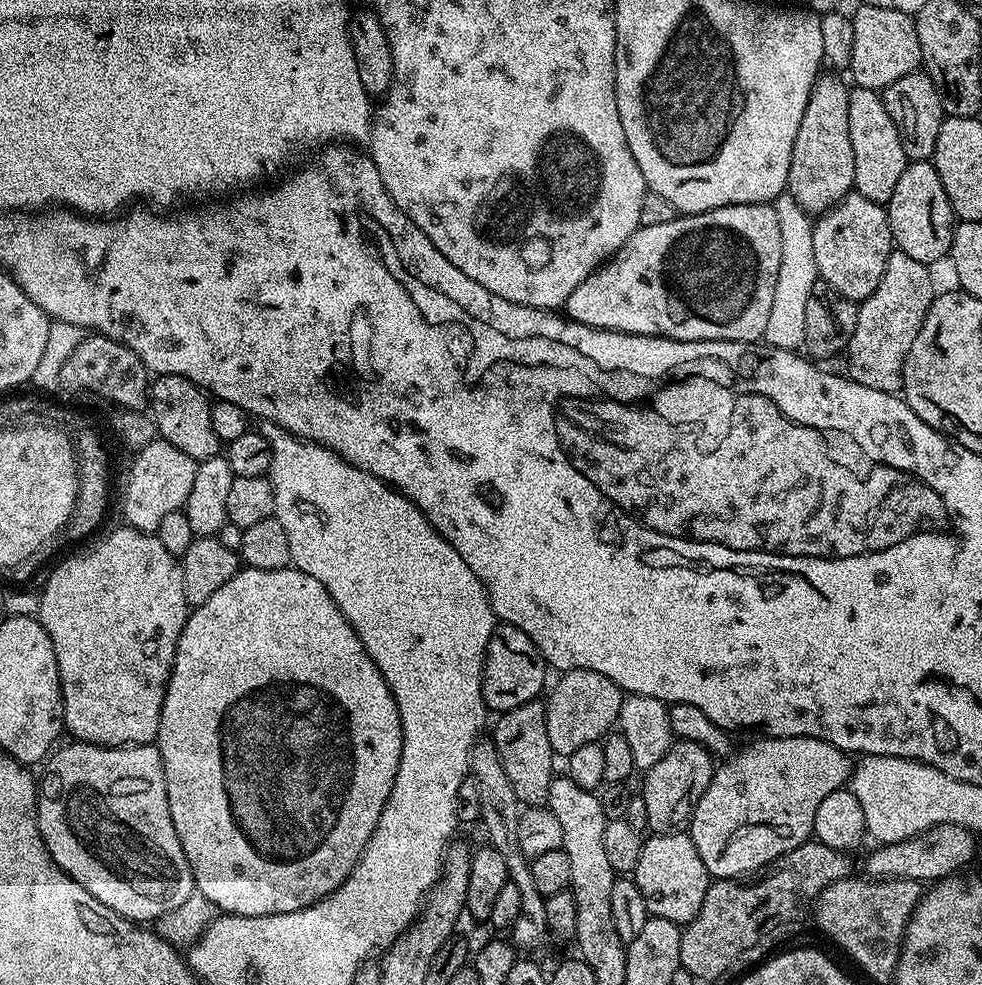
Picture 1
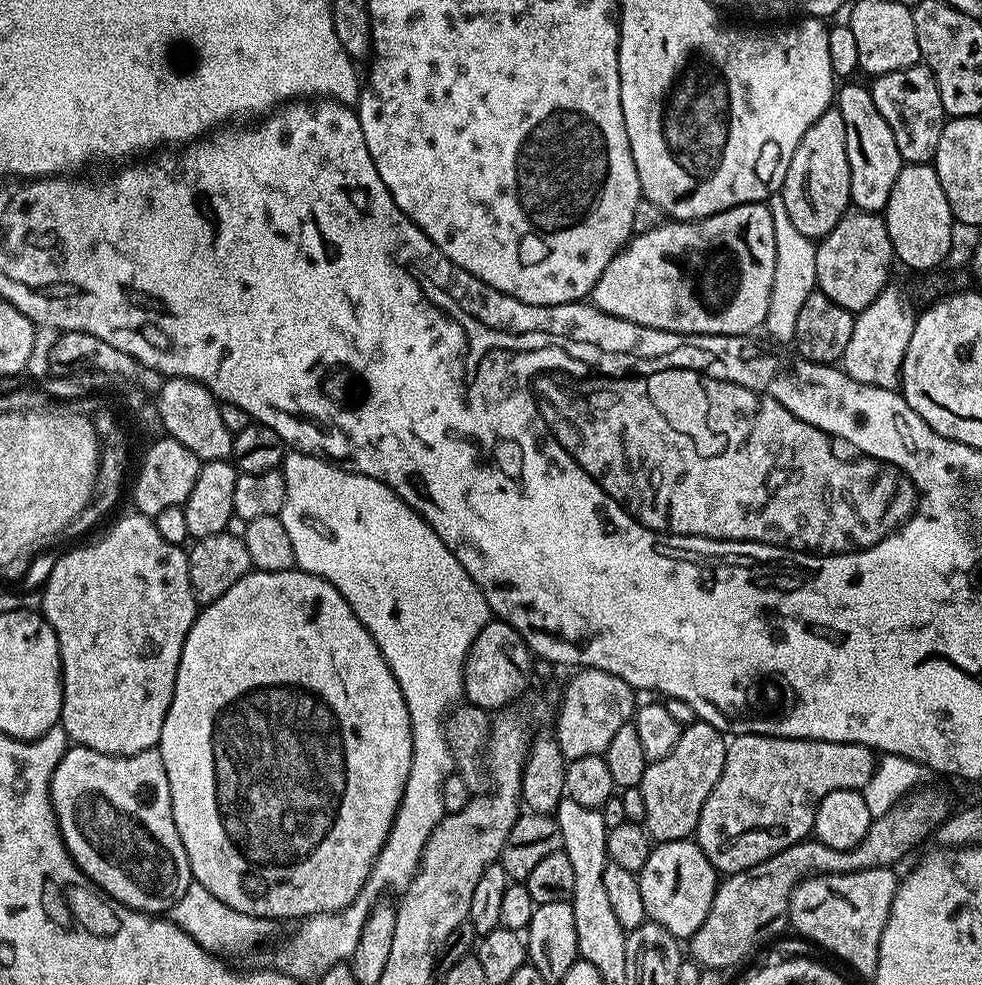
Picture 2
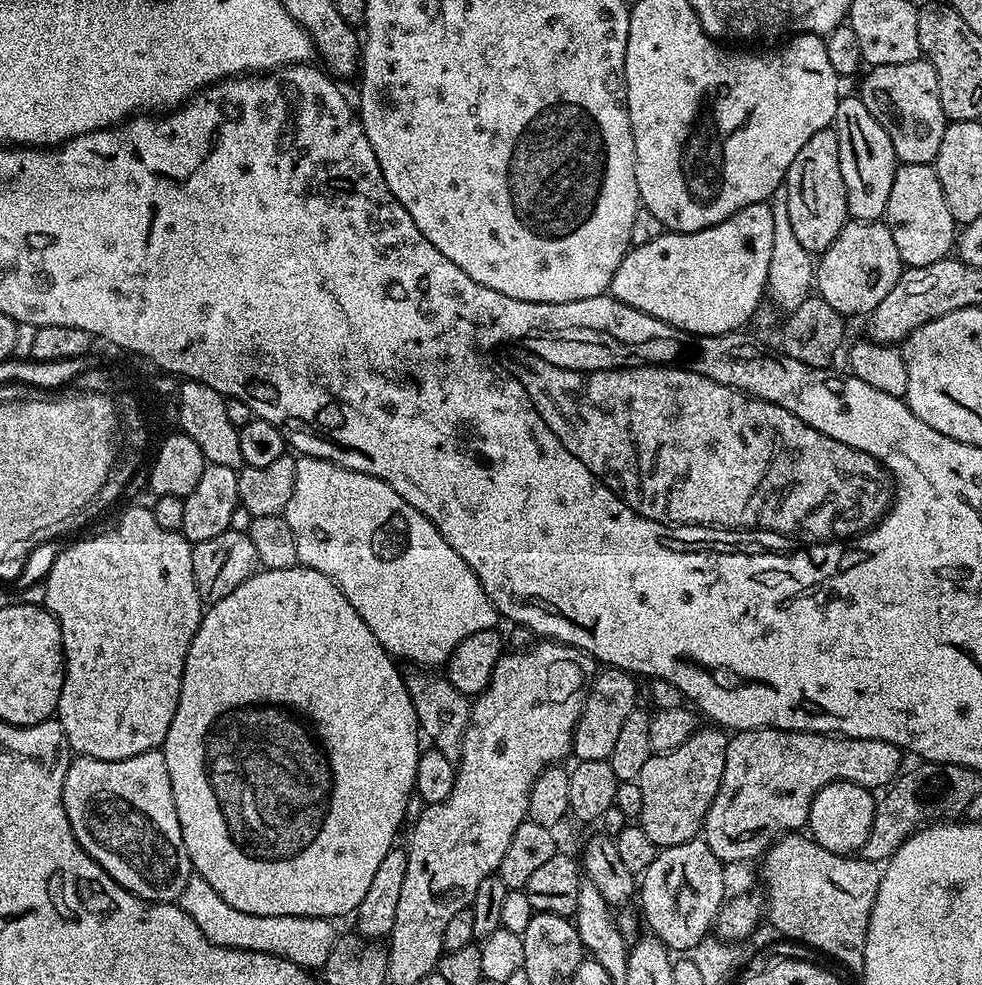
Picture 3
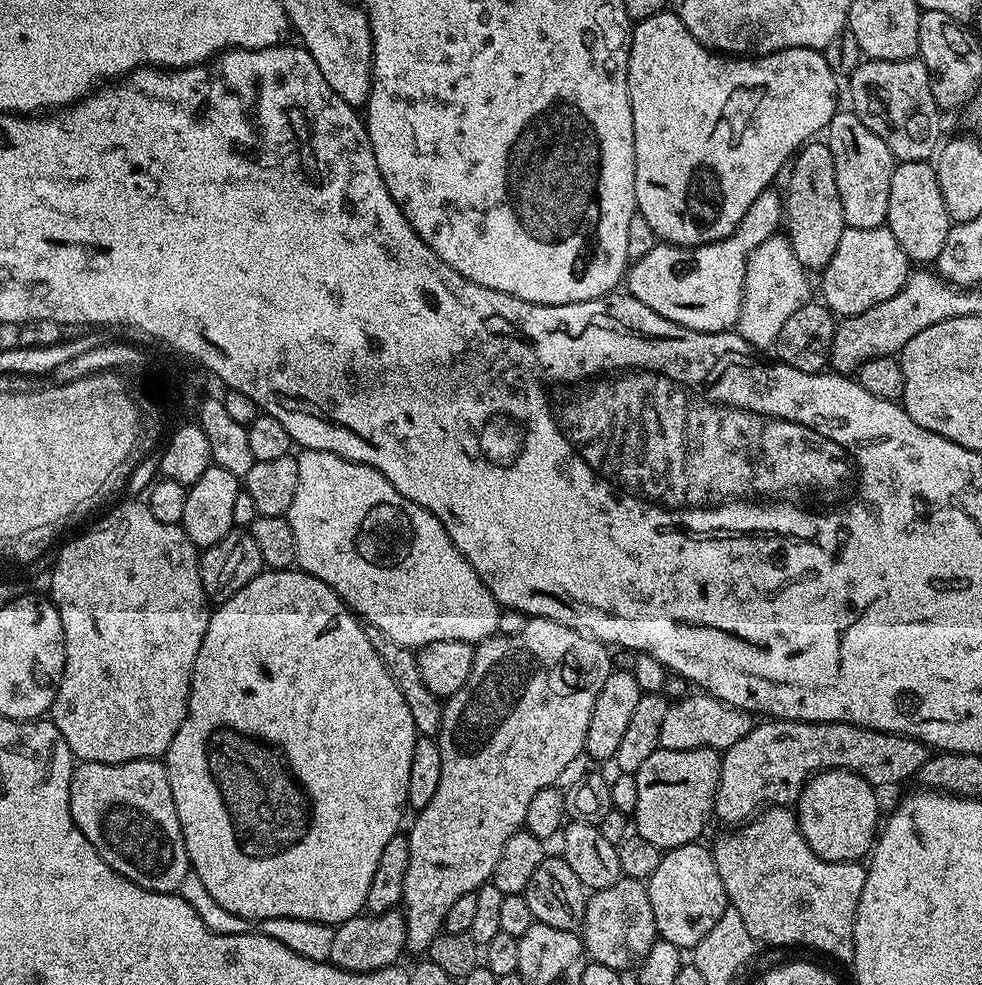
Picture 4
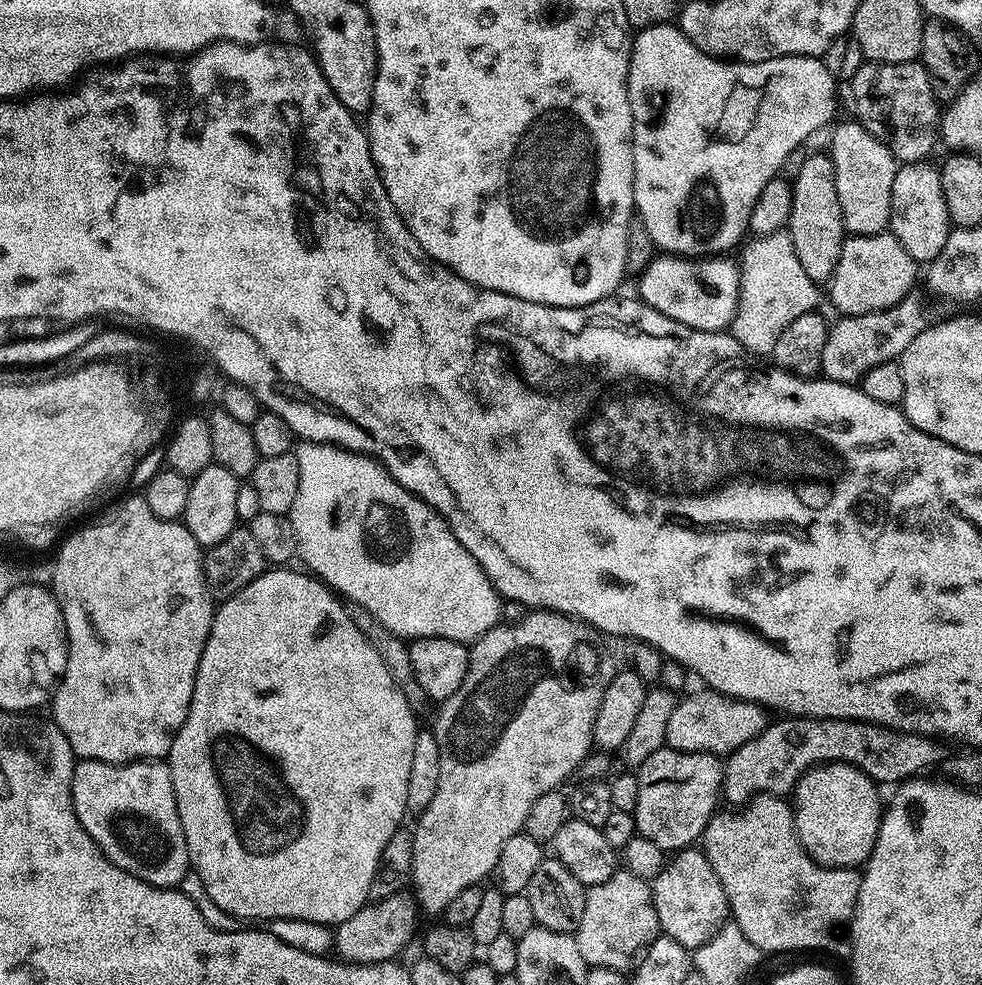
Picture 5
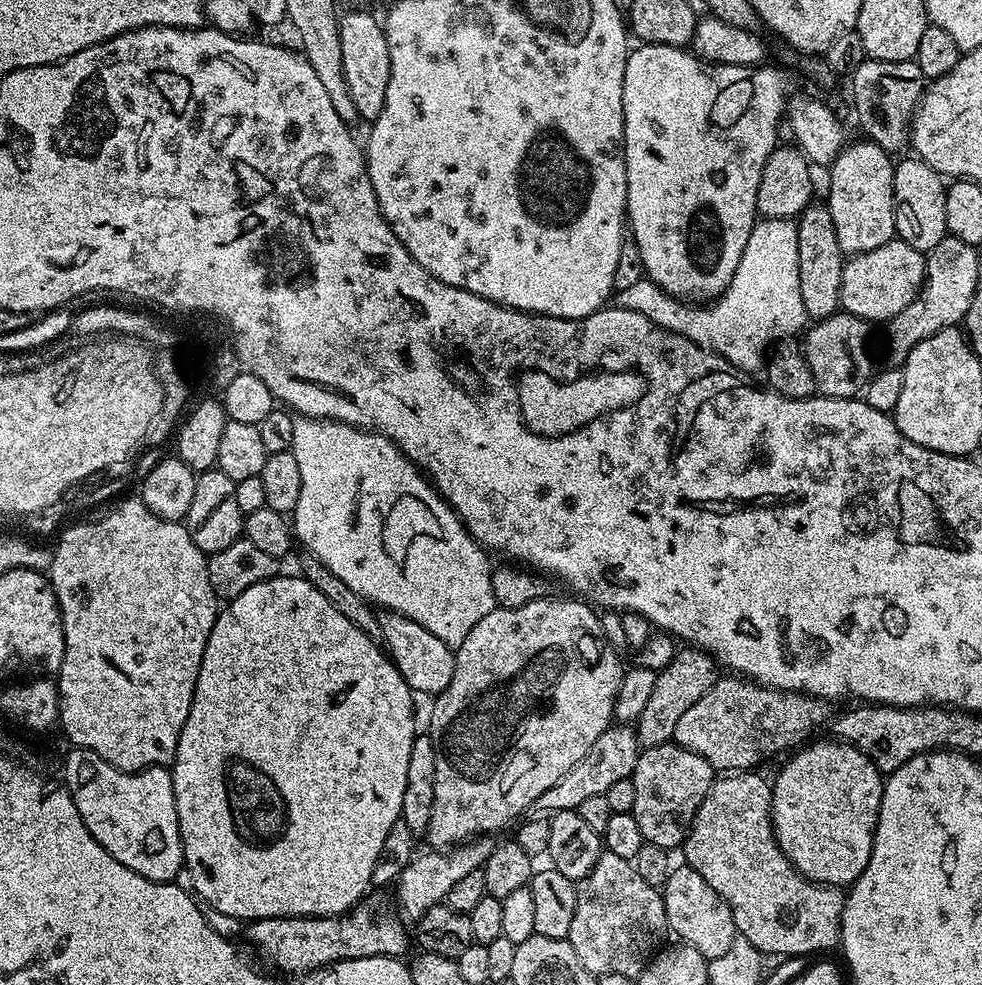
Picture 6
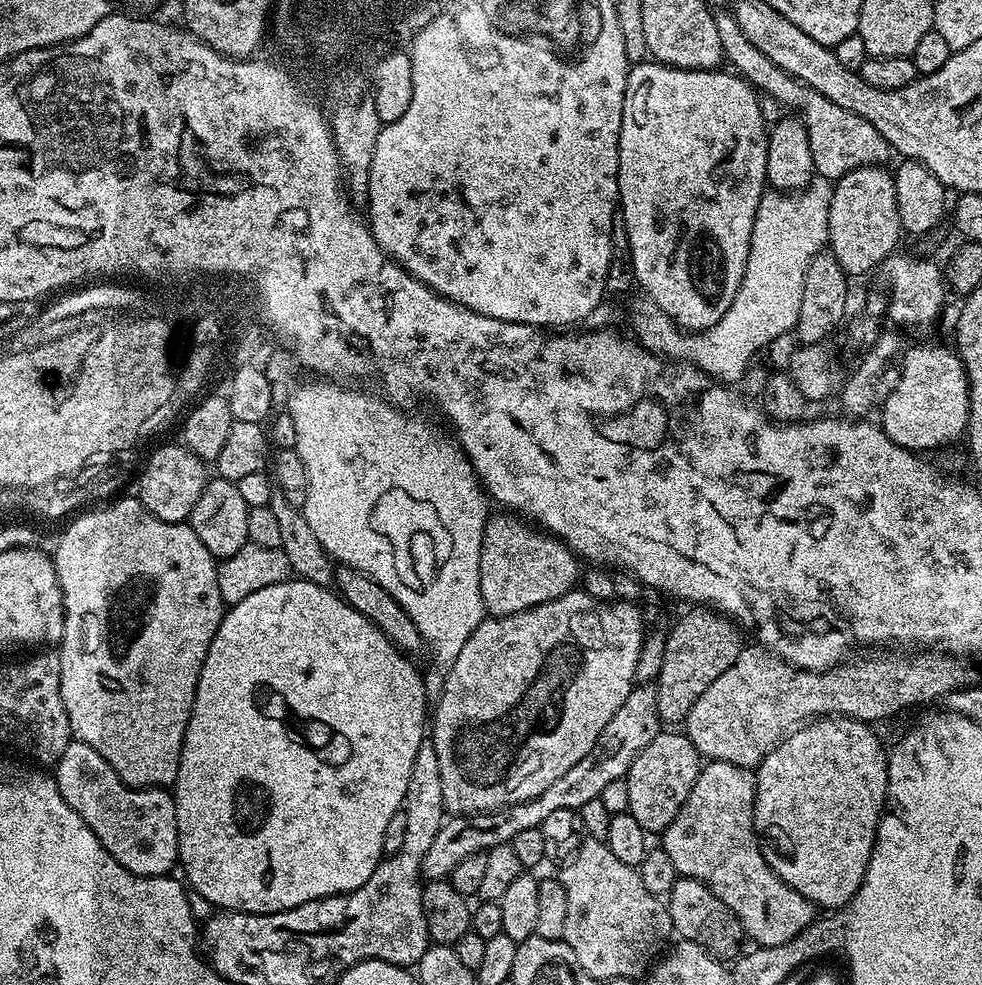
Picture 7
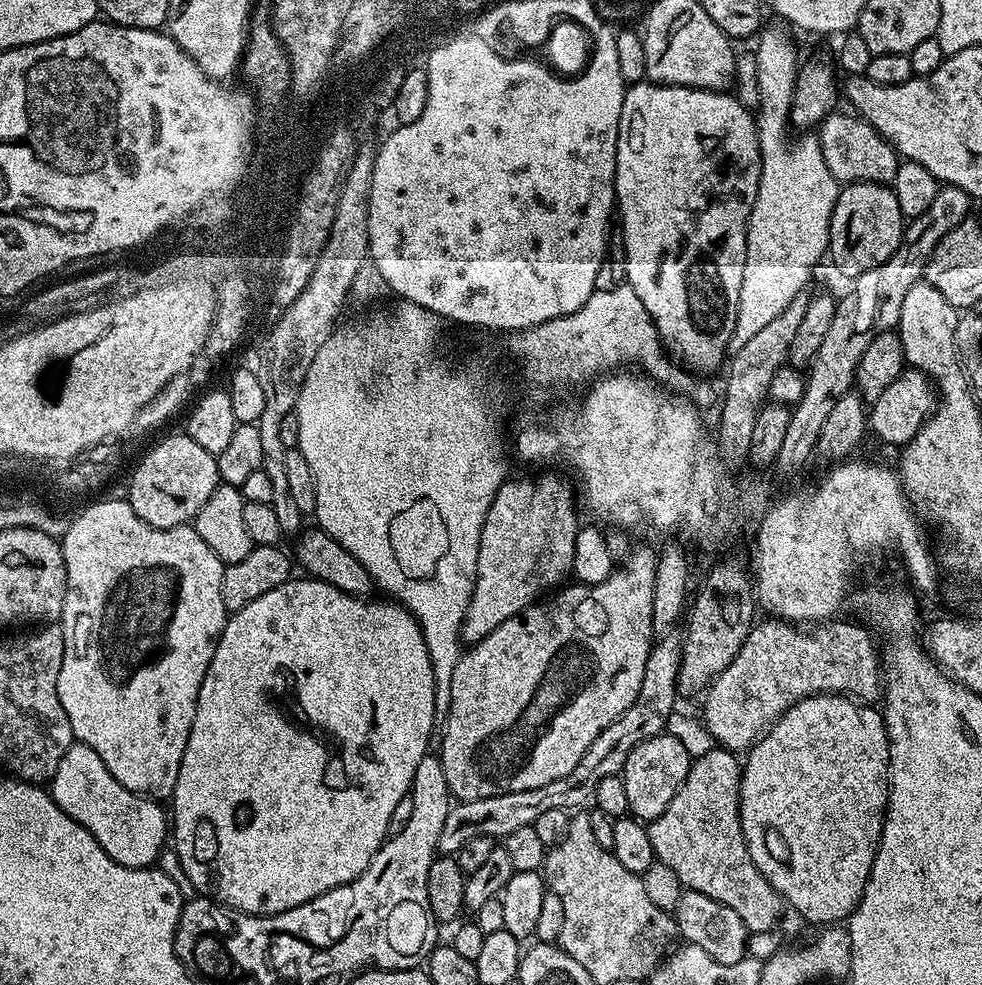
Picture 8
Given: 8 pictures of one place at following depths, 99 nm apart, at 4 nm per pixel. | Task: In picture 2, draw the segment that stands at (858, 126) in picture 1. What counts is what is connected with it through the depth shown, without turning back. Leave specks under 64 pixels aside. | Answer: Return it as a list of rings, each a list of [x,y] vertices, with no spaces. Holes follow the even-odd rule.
[[[856,82],[845,83],[848,85],[839,89],[834,100],[835,107],[842,114],[842,122],[846,122],[846,158],[850,158],[852,204],[859,211],[880,214],[890,198],[890,190],[894,190],[894,178],[898,178],[902,167],[900,151],[890,126],[886,126],[886,118],[882,118],[878,106],[874,106],[871,91],[865,85],[863,88],[852,83]]]

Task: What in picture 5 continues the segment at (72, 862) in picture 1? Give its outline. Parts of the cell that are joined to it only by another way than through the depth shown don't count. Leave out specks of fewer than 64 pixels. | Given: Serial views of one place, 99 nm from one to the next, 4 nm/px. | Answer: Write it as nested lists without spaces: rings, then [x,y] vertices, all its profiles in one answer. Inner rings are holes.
[[[80,760],[72,775],[72,805],[78,814],[78,822],[82,822],[86,834],[90,834],[107,860],[134,874],[142,882],[156,888],[176,888],[190,871],[186,838],[182,834],[182,822],[178,818],[178,806],[167,763],[107,764],[97,760]]]

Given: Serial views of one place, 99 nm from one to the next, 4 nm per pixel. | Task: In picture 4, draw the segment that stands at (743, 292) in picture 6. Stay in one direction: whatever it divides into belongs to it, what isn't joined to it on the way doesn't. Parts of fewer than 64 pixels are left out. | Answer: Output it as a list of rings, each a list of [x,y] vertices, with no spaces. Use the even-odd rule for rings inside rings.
[[[777,234],[766,238],[766,242],[755,248],[748,259],[744,297],[740,316],[734,325],[735,331],[746,338],[746,342],[750,342],[755,349],[771,349],[786,318],[790,318],[790,314],[794,314],[794,310],[798,310],[803,304],[809,303],[808,276],[802,262],[794,258],[794,250],[787,235]]]

